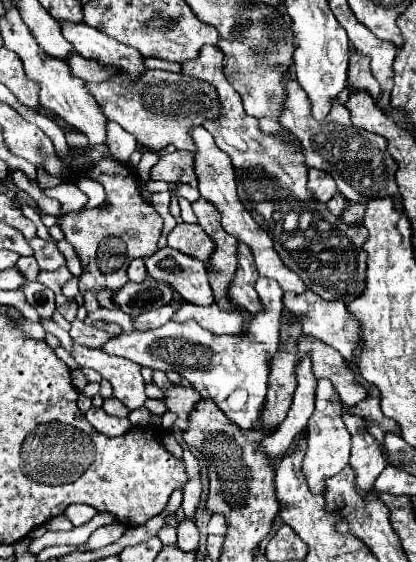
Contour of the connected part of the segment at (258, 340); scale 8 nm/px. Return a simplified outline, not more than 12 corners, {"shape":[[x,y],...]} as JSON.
{"shape":[[259,277],[251,339],[197,323],[123,333],[107,355],[177,371],[245,431],[267,395],[283,289]]}

